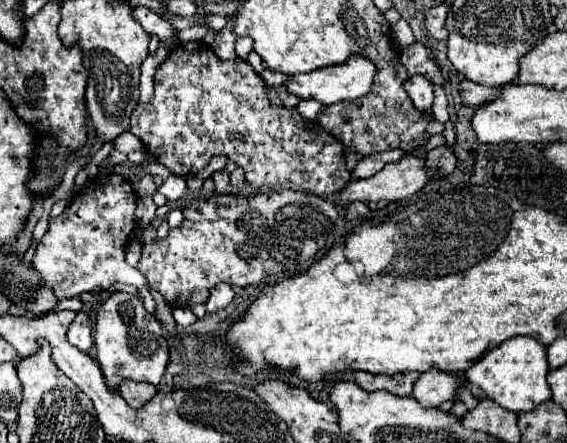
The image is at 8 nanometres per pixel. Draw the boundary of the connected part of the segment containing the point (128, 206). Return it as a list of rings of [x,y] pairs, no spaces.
[[[98,173],[72,199],[72,203],[68,205],[68,209],[62,215],[50,219],[50,227],[48,227],[46,235],[42,237],[42,241],[36,247],[36,253],[34,253],[34,259],[32,259],[32,269],[34,269],[34,273],[40,275],[42,287],[50,287],[52,293],[58,299],[64,299],[64,297],[76,297],[84,291],[110,289],[114,283],[128,283],[128,285],[134,285],[138,289],[138,295],[142,297],[144,307],[148,313],[155,315],[156,303],[150,295],[146,279],[138,273],[138,269],[130,267],[124,259],[126,257],[126,253],[124,253],[126,241],[130,239],[130,235],[136,229],[134,211],[136,211],[136,195],[134,195],[130,183],[122,175],[116,175],[116,173]]]

